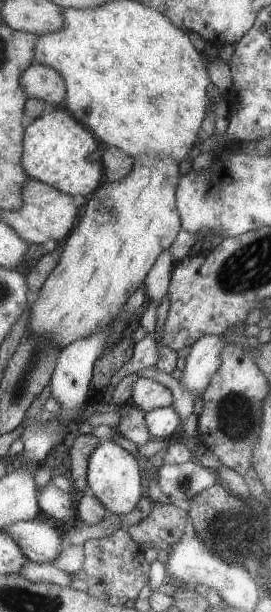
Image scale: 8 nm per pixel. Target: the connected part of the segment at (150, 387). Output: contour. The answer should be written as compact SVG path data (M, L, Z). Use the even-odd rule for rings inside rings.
M138 377L132 386L131 399L134 406L147 413L160 407L170 407L172 392L157 380Z

